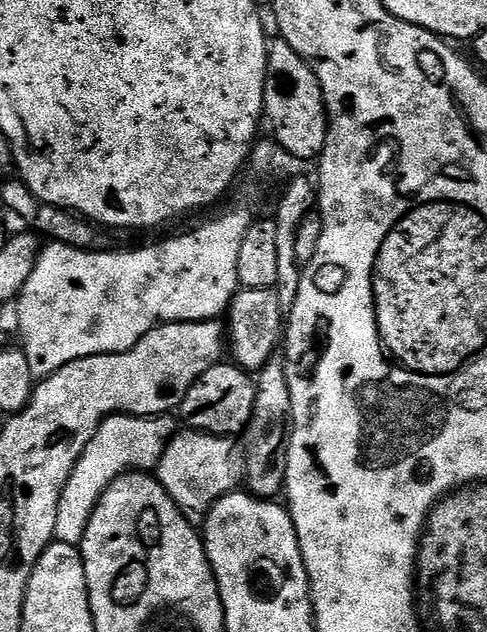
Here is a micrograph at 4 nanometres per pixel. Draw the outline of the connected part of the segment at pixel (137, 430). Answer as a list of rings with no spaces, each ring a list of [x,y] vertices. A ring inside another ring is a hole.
[[[124,414],[106,416],[95,438],[91,438],[87,450],[83,450],[71,478],[65,484],[57,515],[56,539],[63,544],[80,545],[91,514],[99,498],[111,486],[111,482],[115,482],[118,476],[134,470],[156,469],[167,441],[178,431],[178,428],[178,417],[173,414],[152,418]]]

